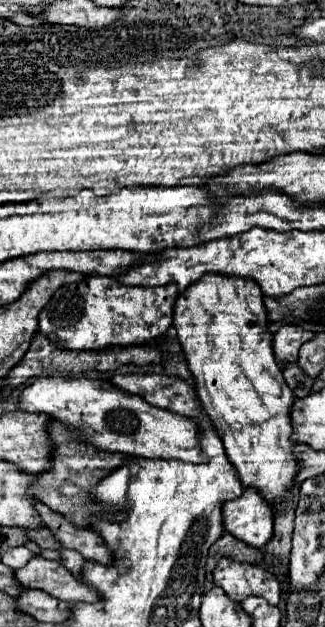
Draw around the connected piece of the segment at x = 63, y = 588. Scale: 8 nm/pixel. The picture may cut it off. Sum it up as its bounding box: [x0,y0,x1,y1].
[16,557,100,603]

